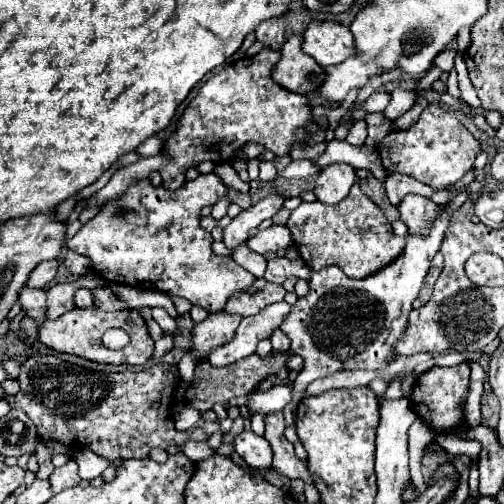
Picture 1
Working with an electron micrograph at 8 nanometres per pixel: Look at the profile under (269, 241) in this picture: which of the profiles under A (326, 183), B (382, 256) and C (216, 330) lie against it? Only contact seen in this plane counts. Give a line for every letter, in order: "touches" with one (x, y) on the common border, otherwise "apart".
A: apart
B: touches (291, 234)
C: apart

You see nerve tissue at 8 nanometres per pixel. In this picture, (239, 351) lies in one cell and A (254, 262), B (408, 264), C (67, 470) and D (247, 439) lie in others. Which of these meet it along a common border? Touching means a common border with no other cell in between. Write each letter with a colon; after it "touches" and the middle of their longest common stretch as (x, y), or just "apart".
A: apart
B: touches (286, 317)
C: apart
D: apart

